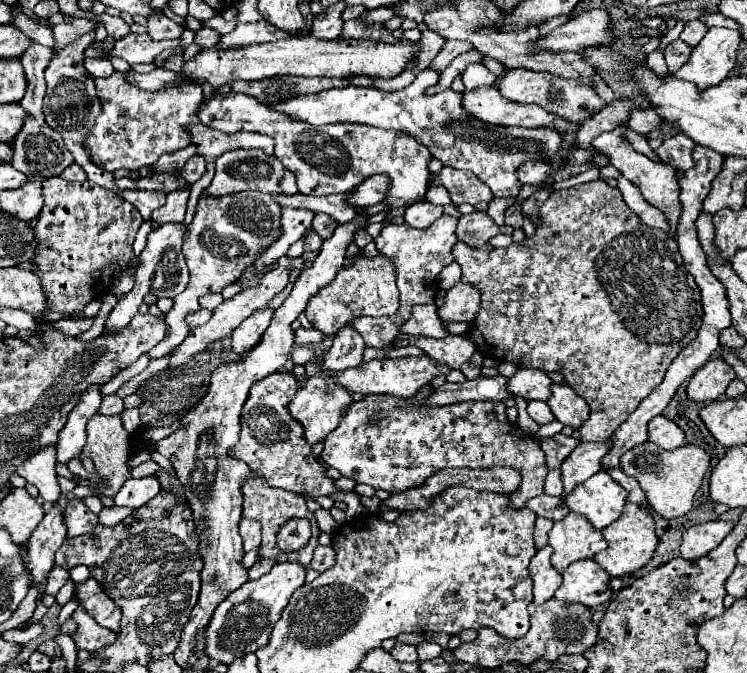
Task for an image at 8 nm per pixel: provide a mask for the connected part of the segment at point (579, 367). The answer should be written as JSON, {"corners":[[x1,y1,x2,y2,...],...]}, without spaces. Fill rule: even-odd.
{"corners":[[601,179,551,193,549,199,541,207,541,221,543,223,537,227,537,233,533,237,529,237,521,243,511,243,505,249,491,249,487,253,483,249,471,249,463,241,455,243,453,259,463,269,463,281,467,285,477,287,481,293,481,307,479,307,477,317,471,323,467,335,471,337,471,341,477,345,477,349,481,353,485,353,485,351,489,351,493,355,503,353,503,357,509,359,509,363,517,365,519,369,533,367,533,369,541,369,545,373,549,373,549,371,561,373,565,377,567,385,571,385,587,401,587,405,591,409,589,419,579,427,581,441,603,441,603,439,609,439,615,433,615,429,637,409,637,405,663,381,663,375,665,375,667,367,671,365,671,361,679,355,679,351,683,347,687,347,697,337,697,331,703,323,701,293,699,293,697,283,691,279,691,273,683,265,677,241,665,231,643,225,643,221,627,207,621,193,615,187,609,187]]}

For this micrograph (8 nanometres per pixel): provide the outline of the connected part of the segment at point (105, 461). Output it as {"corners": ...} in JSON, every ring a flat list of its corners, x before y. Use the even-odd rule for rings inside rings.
{"corners":[[93,415,87,423,87,445,83,449,83,457,89,457,95,465,95,473,87,473,83,463,81,463,81,457,79,459,73,459,67,467,71,469,71,473,79,475,81,479,89,481,91,487,95,489,95,493,103,493,103,495,109,495,109,497,115,497,117,491,121,489,121,485,131,477,131,469,127,465,129,457,139,449,143,447,143,439,141,435,129,435,125,429,123,429,123,423,121,423,121,417,113,415,113,417,107,417,107,415]]}

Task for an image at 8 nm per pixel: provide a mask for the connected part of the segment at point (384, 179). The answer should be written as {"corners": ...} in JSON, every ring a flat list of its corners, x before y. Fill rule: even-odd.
{"corners":[[371,175,355,189,355,193,349,197,349,203,353,203,355,207,377,205,385,201,389,187,391,187,391,179,387,175]]}

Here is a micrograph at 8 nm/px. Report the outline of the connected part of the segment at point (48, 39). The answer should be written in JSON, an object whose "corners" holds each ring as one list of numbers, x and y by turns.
{"corners":[[13,5,13,15,15,15,15,25,35,43,41,43,45,47,55,47,55,39,53,39,53,31,47,25,41,25,37,21,33,21,31,17,23,15,17,11,17,5]]}

